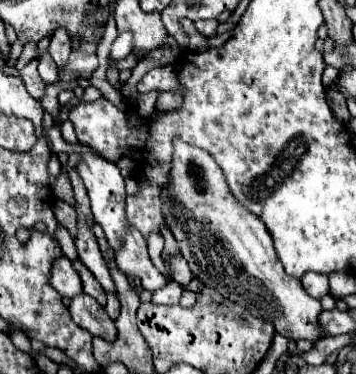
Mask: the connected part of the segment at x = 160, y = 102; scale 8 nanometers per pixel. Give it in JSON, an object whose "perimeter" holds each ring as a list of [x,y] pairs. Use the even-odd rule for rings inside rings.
{"perimeter":[[[161,91],[157,98],[155,113],[162,114],[177,109],[180,107],[182,101],[182,96],[174,96],[174,92]]]}

